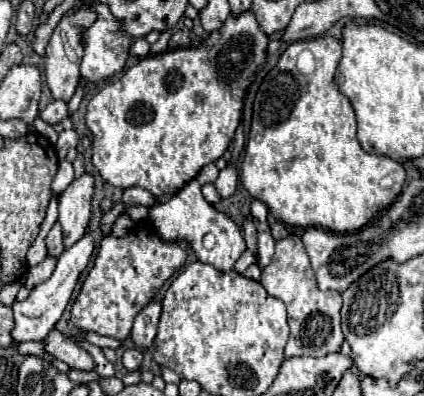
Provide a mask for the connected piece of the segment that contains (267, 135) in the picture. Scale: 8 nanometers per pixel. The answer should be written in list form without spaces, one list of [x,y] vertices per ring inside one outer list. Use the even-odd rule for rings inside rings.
[[[321,36],[313,40],[291,42],[281,54],[279,64],[267,72],[253,102],[251,132],[245,146],[245,158],[241,166],[241,182],[245,190],[261,200],[269,212],[283,224],[289,226],[319,226],[329,232],[357,232],[367,226],[377,214],[389,208],[391,202],[401,194],[405,184],[405,168],[389,166],[387,156],[367,154],[357,140],[355,112],[349,100],[337,90],[333,76],[337,62],[341,60],[341,42],[333,36]],[[303,50],[311,50],[317,68],[311,76],[303,76],[297,70],[297,56]]]

